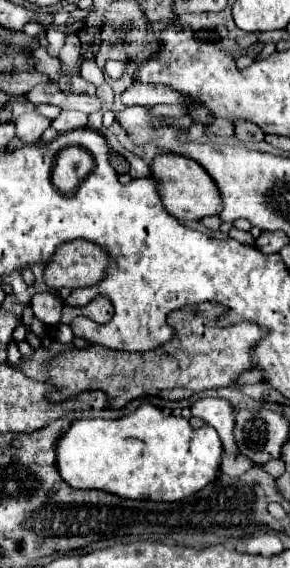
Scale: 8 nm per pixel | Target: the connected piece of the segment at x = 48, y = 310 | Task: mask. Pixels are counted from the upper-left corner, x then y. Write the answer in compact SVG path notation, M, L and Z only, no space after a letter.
M37 293L31 299L31 309L35 313L35 317L45 323L45 325L57 325L61 319L61 309L63 309L63 301L51 293Z

